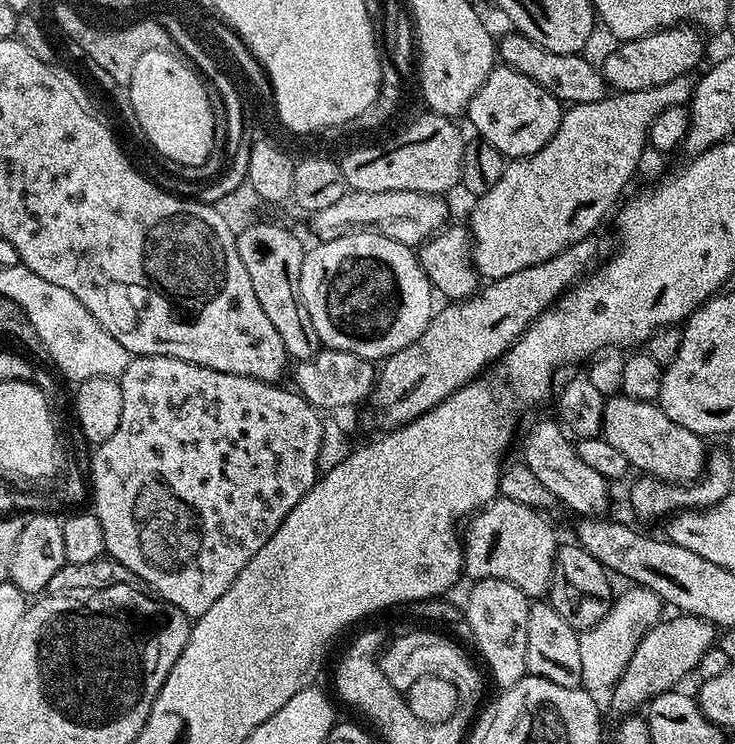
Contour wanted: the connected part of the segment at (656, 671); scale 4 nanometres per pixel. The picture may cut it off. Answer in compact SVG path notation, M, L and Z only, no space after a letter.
M683 614L673 617L673 620L661 619L644 633L636 643L634 654L626 670L620 675L620 680L612 685L612 708L617 712L617 717L633 715L658 694L673 691L679 685L676 684L679 680L684 680L697 671L700 659L717 643L718 629L710 621Z

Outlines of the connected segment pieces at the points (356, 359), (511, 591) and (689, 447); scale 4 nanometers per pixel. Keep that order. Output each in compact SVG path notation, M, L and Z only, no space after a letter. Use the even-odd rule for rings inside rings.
M321 347L320 353L309 360L301 360L291 369L290 380L299 392L317 410L336 410L360 404L369 399L376 386L378 368L371 360L363 360L358 354L346 350ZM296 383L296 384L295 384ZM328 408L328 409L324 409Z
M486 578L475 581L468 592L468 601L463 601L463 619L468 622L472 631L471 639L477 642L478 648L486 660L495 682L499 689L514 686L527 675L528 663L526 662L526 622L528 621L528 610L530 607L530 597L525 592L518 590L505 580L498 578Z
M623 394L607 397L602 437L626 456L637 473L645 476L656 476L671 484L690 484L706 471L705 441L686 430L686 426L678 426L678 422L666 418L659 403L650 400L635 400Z

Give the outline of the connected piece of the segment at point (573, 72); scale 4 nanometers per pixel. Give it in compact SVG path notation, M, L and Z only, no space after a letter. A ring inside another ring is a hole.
M509 31L509 36L499 37L498 56L507 67L518 70L520 74L526 74L538 86L542 86L551 96L563 102L565 105L585 104L586 102L598 102L609 95L610 89L604 81L603 71L596 68L587 60L584 54L554 54L554 50L546 50L546 46L538 46L530 38L526 38L521 32Z

